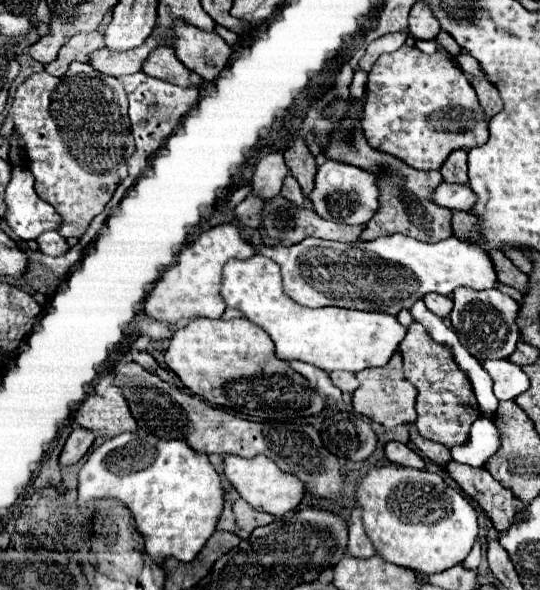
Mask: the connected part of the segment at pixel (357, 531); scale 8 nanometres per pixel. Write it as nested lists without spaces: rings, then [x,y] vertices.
[[[352,509],[350,517],[348,517],[348,529],[350,529],[350,541],[348,541],[348,551],[352,557],[358,559],[368,559],[372,555],[376,555],[376,549],[372,547],[370,539],[364,535],[364,527],[360,521],[360,509]]]

